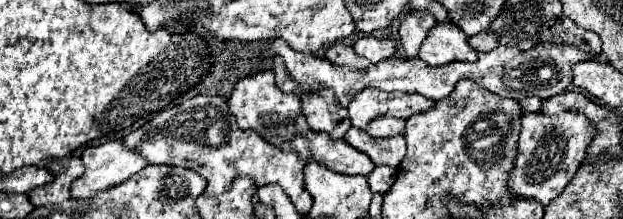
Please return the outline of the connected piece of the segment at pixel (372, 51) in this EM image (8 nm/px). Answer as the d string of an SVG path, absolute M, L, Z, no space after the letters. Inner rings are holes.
M365 36L365 38L359 38L353 46L355 54L367 58L369 62L381 62L381 60L387 60L393 56L395 52L395 42L389 40L389 38L373 38L373 36Z

